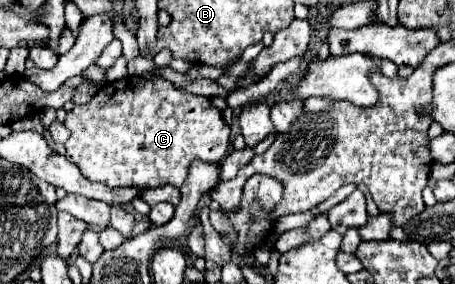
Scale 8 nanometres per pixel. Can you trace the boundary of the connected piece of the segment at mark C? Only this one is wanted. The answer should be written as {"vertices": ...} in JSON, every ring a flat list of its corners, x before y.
{"vertices":[[127,75,119,81,105,83,89,103,75,105,67,113,65,125,71,131,71,137,65,143,65,157,75,163,87,179,101,181,109,187,181,187,189,165,195,159,219,163,229,153,231,129,223,121,221,111,213,107,207,97,179,91,165,79,143,79]]}

